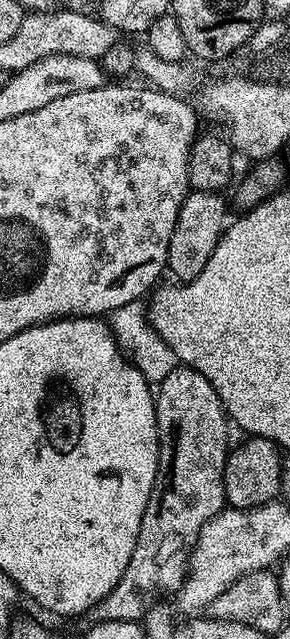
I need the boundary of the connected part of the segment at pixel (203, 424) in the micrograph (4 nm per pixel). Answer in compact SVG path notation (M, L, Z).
M177 366L172 372L165 377L154 393L155 398L155 417L157 418L157 430L159 431L159 469L157 470L157 478L155 485L151 491L149 502L145 506L145 514L141 518L141 530L137 534L137 546L133 550L133 558L129 558L129 566L125 570L125 574L121 578L121 582L117 582L117 586L113 586L113 590L97 605L97 614L99 620L133 620L142 621L144 613L160 599L159 592L178 593L179 587L183 585L183 579L187 577L189 565L191 562L191 552L195 548L197 538L201 534L201 530L206 526L211 517L222 512L227 504L227 495L225 494L225 462L227 461L227 453L229 451L229 443L227 444L227 424L229 425L229 417L227 411L223 409L221 398L217 394L217 390L213 390L213 386L209 382L209 378L205 378L197 370L186 366Z

